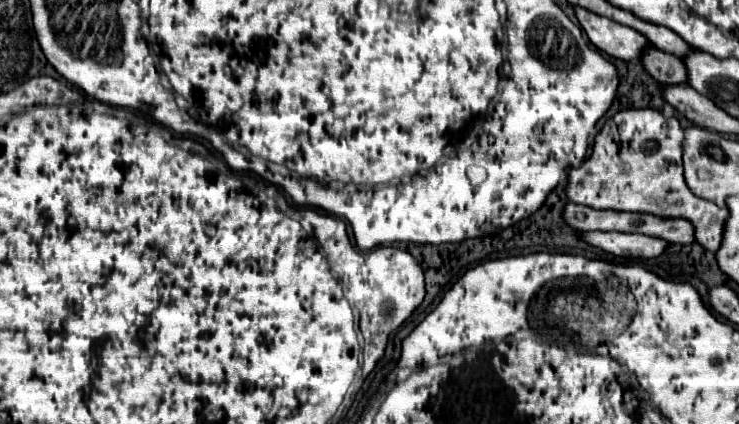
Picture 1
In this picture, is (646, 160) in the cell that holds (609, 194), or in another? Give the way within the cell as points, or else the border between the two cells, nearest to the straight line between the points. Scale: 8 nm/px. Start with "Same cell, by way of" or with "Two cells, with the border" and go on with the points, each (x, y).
Same cell, by way of (612, 188)

